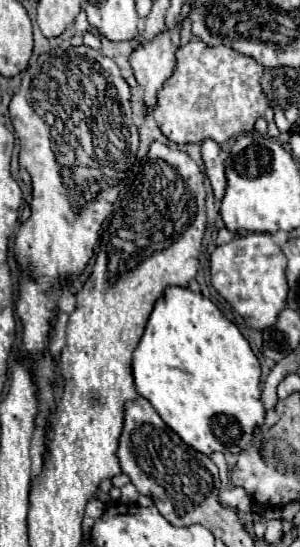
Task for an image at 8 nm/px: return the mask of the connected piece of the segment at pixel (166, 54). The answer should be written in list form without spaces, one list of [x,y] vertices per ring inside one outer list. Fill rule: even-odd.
[[[181,20],[177,22],[177,26],[173,30],[165,30],[161,32],[155,40],[151,40],[149,44],[141,46],[139,50],[135,50],[131,56],[129,56],[129,64],[135,72],[135,78],[139,82],[139,86],[143,88],[143,106],[147,110],[153,110],[155,108],[155,102],[157,102],[157,94],[159,90],[163,88],[163,82],[167,82],[167,78],[171,76],[171,72],[175,70],[175,50],[179,48],[179,24]]]

